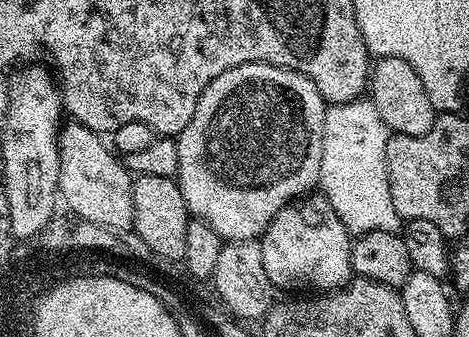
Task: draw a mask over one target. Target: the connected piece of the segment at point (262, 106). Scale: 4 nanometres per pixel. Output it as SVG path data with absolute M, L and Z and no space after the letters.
M253 62L220 72L204 87L192 120L176 136L176 181L187 210L226 242L261 239L268 224L288 203L309 195L318 186L327 105L314 81L295 70Z

